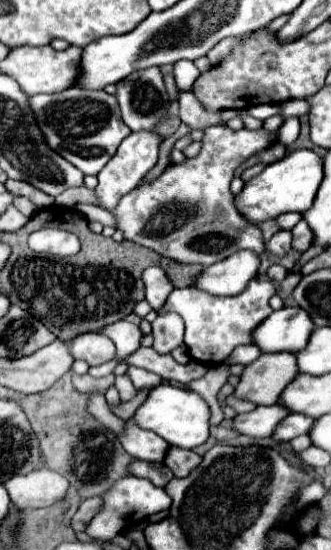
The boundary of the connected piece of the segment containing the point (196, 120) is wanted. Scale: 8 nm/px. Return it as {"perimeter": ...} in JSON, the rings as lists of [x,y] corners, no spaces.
{"perimeter":[[[181,92],[179,94],[179,118],[183,124],[187,124],[191,130],[205,130],[209,126],[223,124],[223,112],[221,110],[207,110],[193,92]]]}

